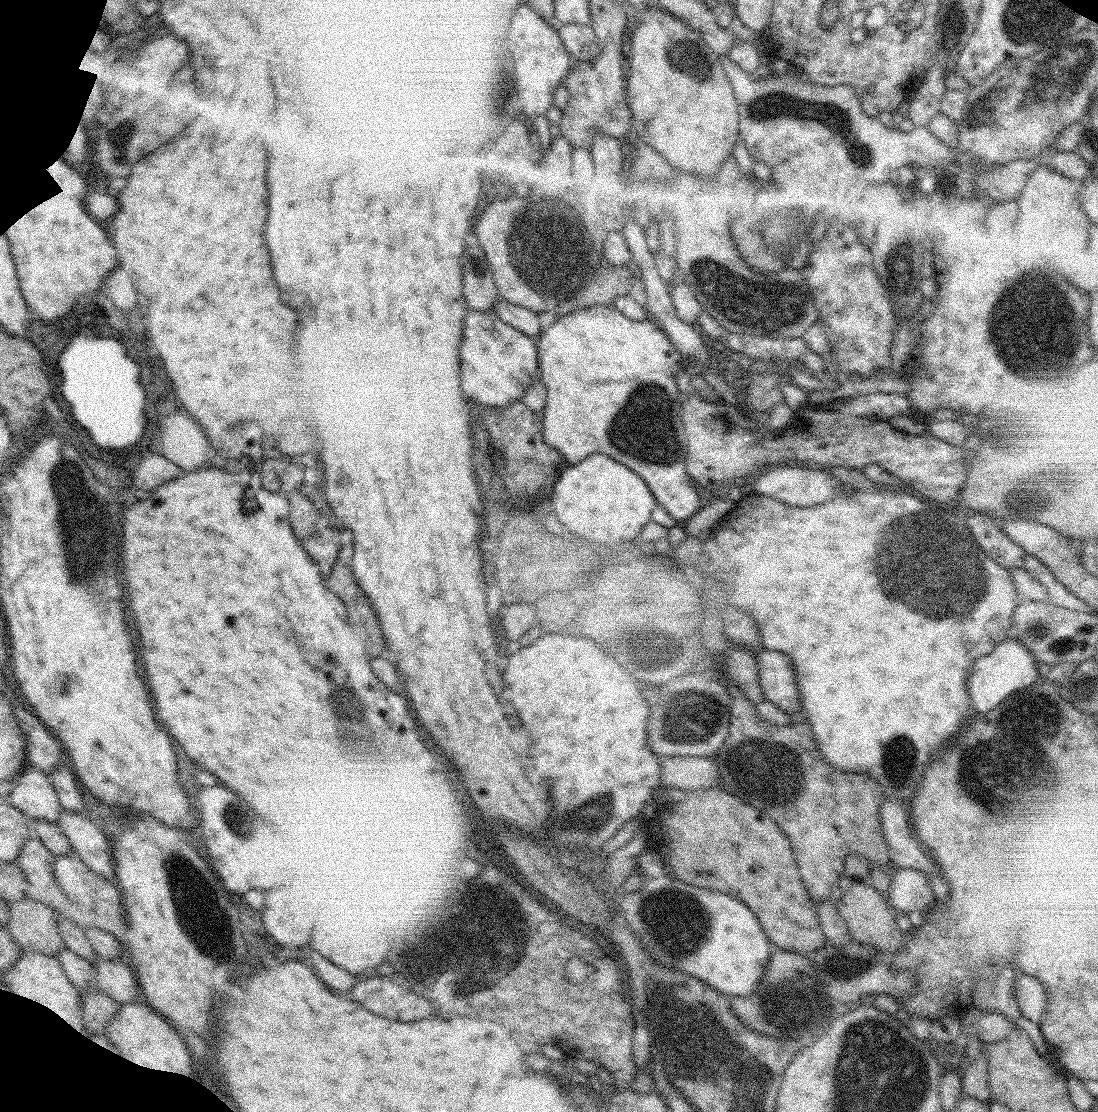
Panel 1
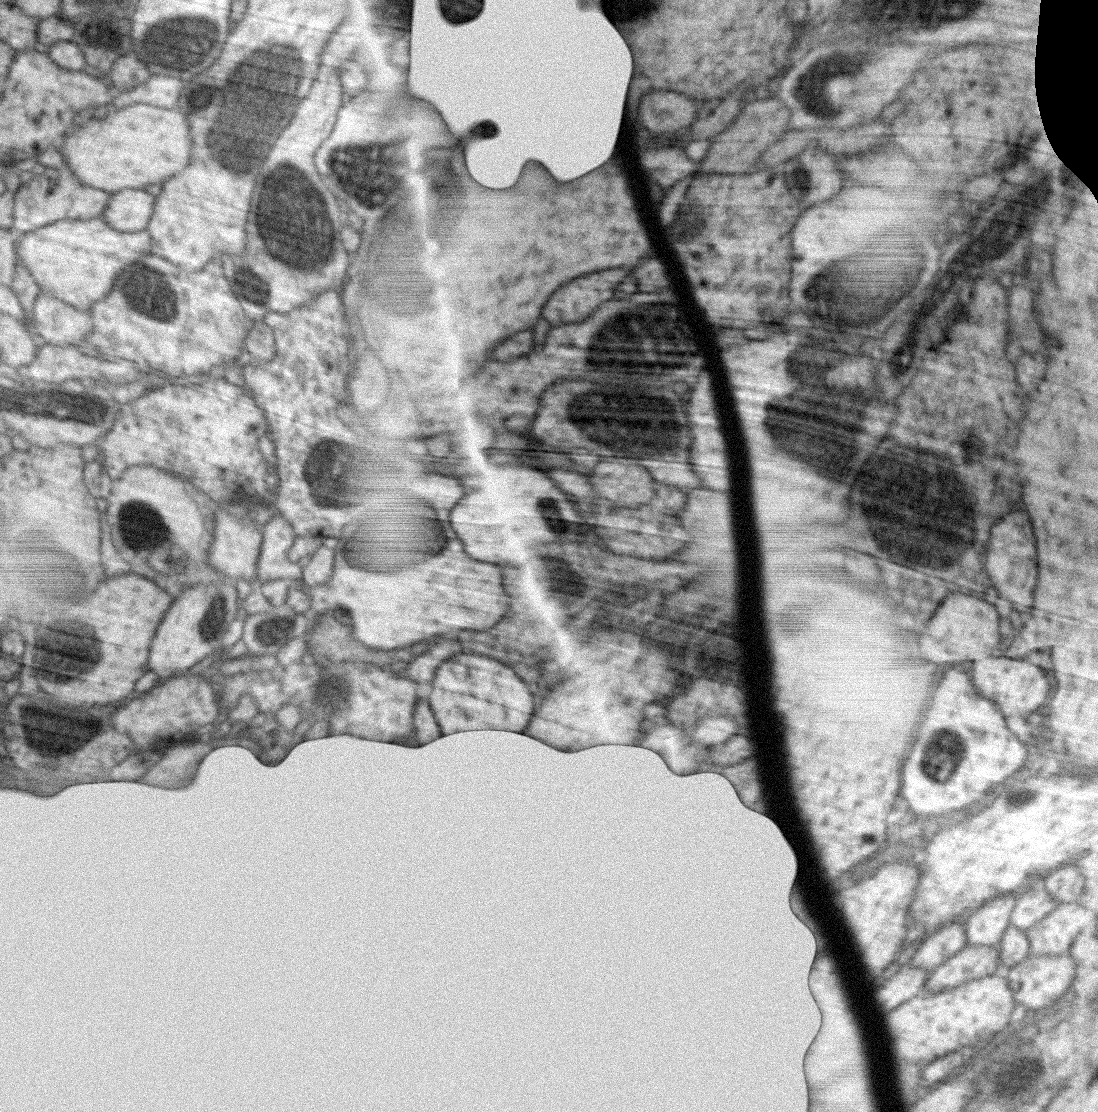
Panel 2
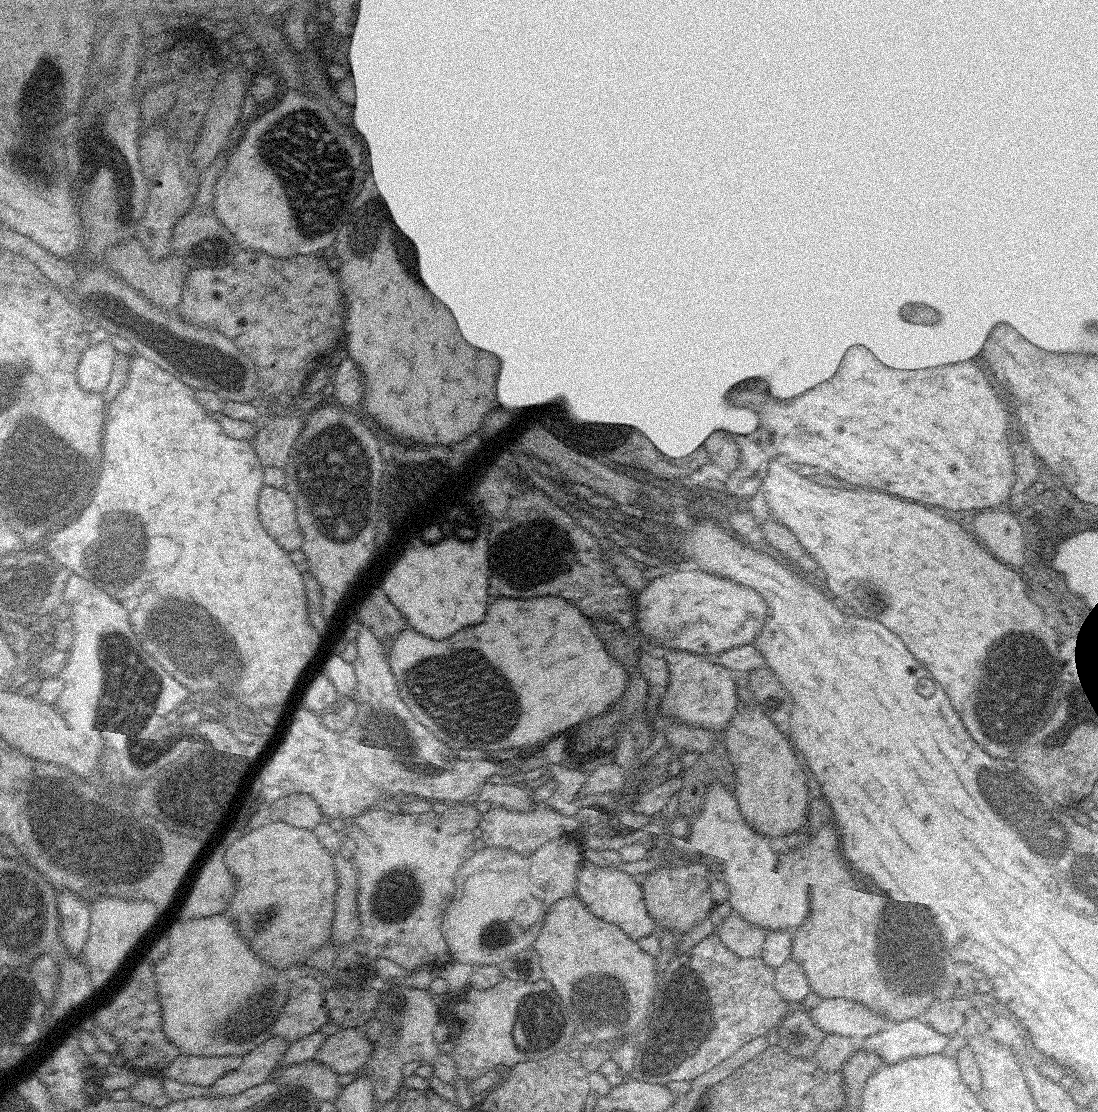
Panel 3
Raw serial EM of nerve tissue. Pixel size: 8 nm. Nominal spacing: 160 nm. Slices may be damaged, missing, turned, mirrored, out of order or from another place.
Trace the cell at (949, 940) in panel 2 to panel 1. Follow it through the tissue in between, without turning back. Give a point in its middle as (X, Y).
(61, 781)

